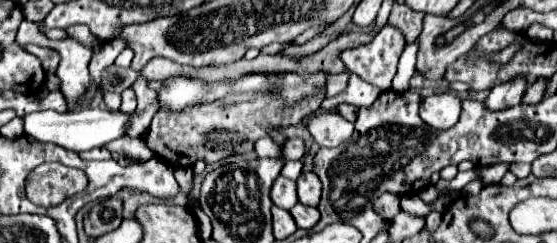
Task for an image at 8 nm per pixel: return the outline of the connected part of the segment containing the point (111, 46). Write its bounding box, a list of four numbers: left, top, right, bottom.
[89,40,127,82]

